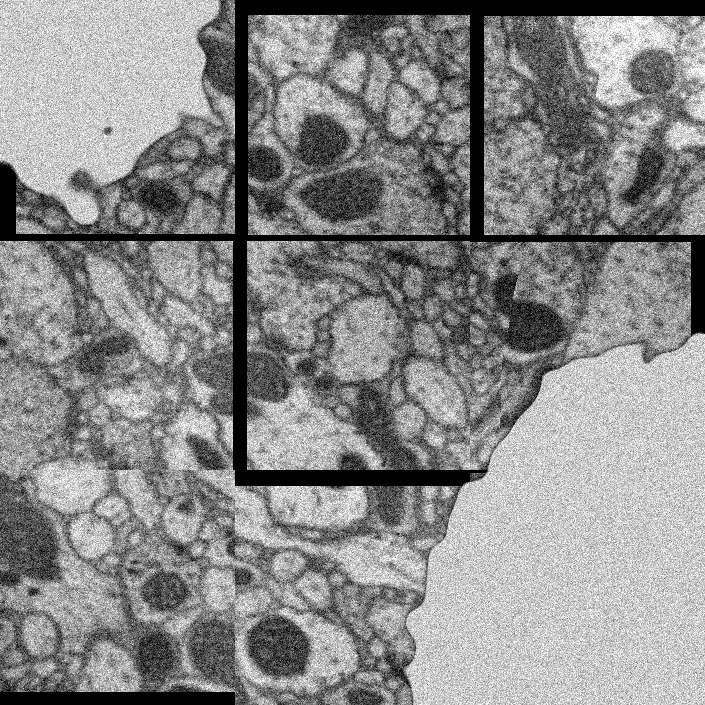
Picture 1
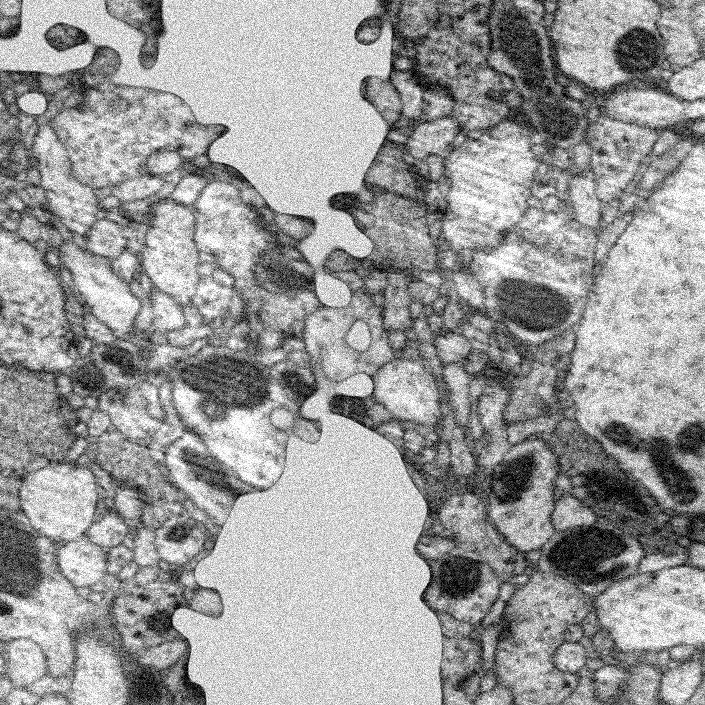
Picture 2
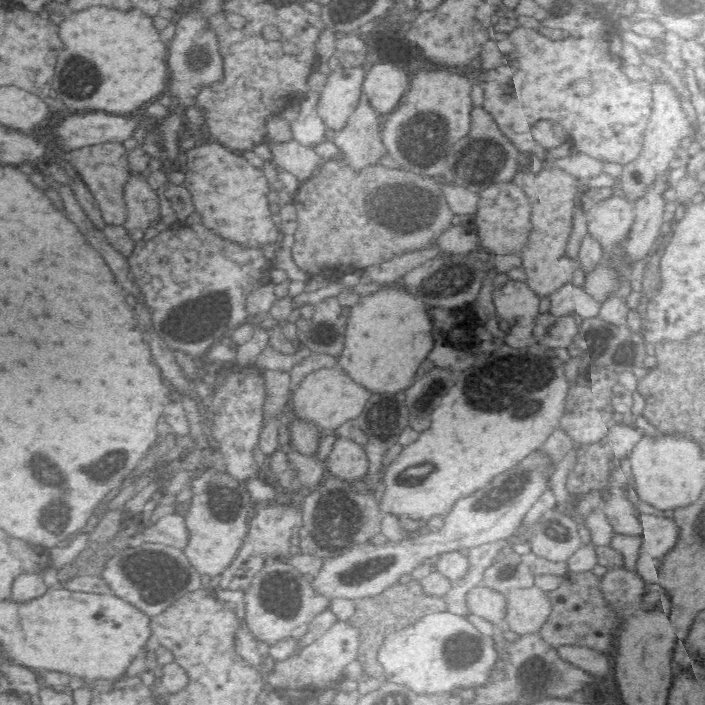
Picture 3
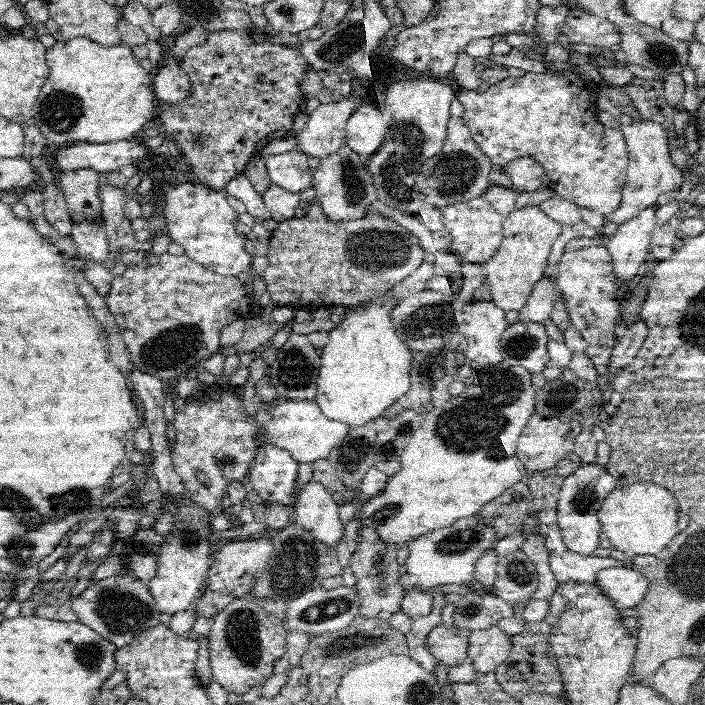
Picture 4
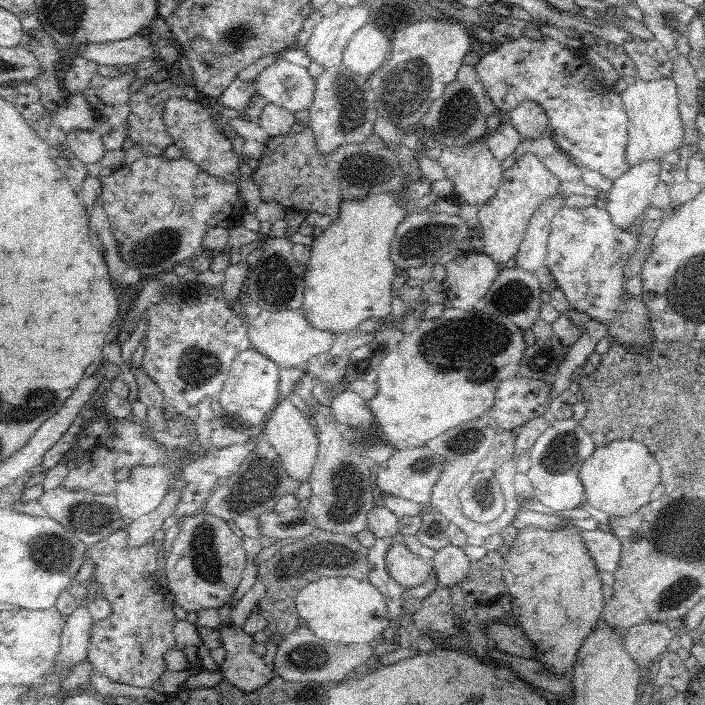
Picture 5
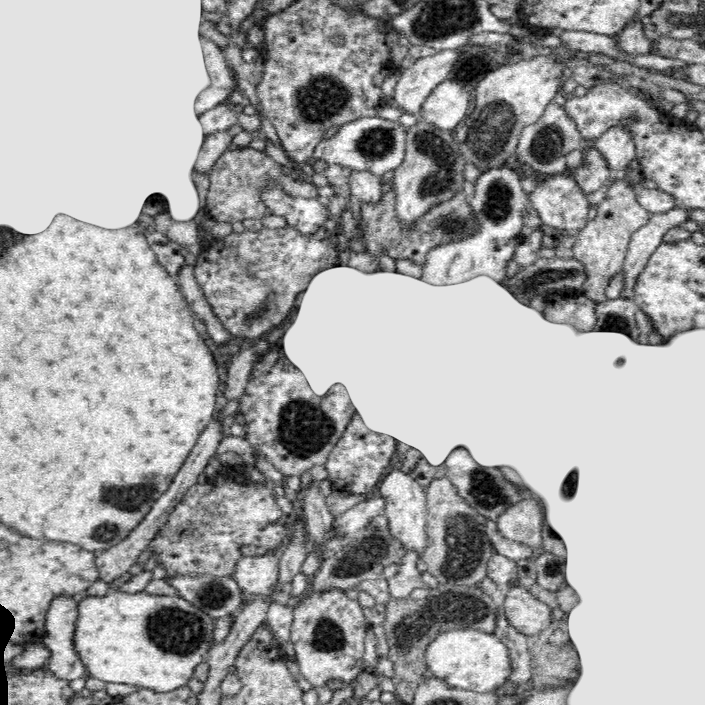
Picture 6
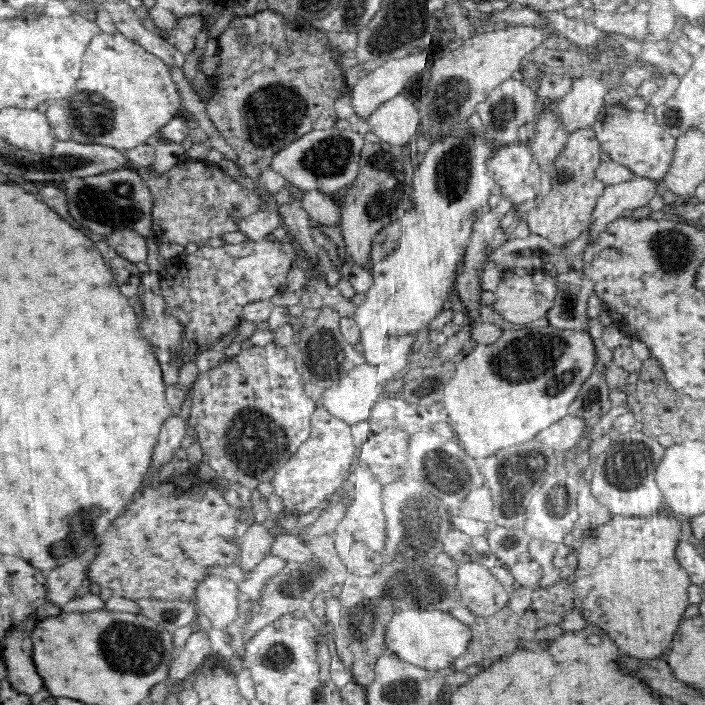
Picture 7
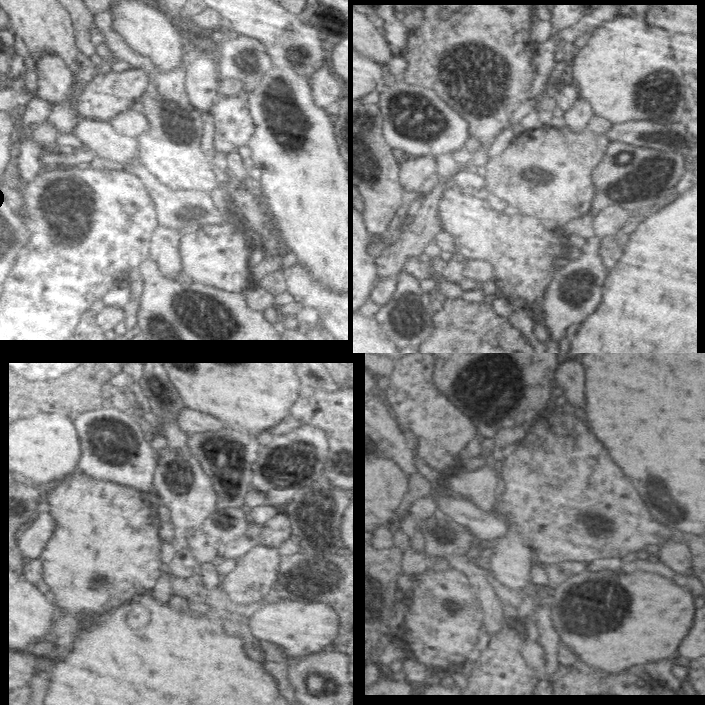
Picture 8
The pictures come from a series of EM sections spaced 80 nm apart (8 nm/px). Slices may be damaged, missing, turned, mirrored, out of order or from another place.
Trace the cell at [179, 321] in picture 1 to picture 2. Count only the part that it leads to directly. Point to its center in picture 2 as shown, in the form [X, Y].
[168, 316]

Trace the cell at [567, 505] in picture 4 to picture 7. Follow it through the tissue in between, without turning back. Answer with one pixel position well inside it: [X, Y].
[623, 480]

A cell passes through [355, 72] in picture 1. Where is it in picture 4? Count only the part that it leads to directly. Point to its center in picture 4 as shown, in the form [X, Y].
[367, 127]

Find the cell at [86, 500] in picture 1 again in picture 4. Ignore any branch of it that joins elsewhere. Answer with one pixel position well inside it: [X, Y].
[640, 519]

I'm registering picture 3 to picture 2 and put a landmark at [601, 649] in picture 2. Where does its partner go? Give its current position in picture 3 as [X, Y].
[133, 665]

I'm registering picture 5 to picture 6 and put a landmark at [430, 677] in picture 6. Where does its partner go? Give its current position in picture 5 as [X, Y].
[309, 625]

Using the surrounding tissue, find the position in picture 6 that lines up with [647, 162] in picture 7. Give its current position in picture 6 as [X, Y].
[699, 186]

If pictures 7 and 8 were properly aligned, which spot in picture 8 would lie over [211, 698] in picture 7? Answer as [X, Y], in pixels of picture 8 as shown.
[522, 646]

